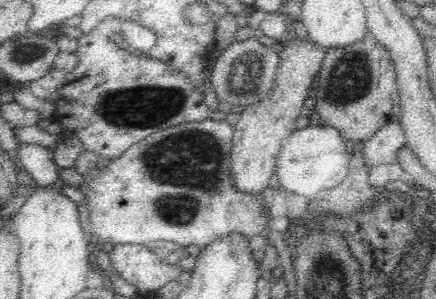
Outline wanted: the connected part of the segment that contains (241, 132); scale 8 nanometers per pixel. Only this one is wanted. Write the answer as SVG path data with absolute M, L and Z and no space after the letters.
M294 34L278 46L279 67L272 90L260 102L239 110L240 119L234 125L231 158L232 187L244 195L259 196L268 188L274 175L277 155L282 144L296 130L295 119L305 113L303 101L309 95L311 81L321 69L325 50L308 38L300 41Z

